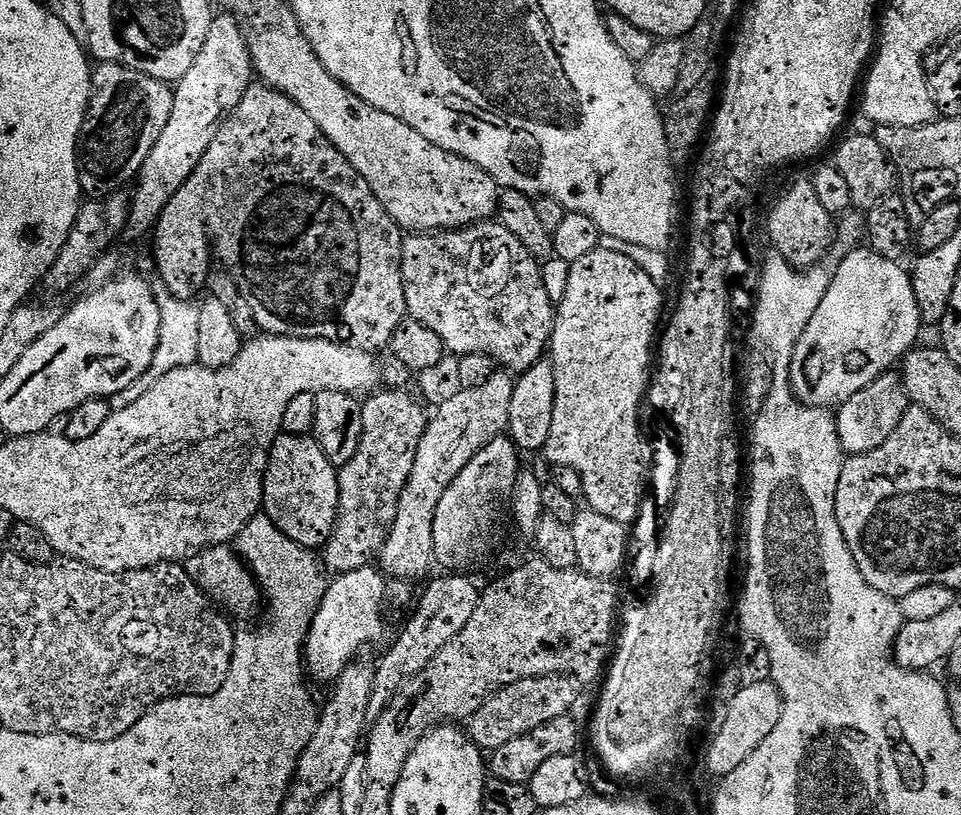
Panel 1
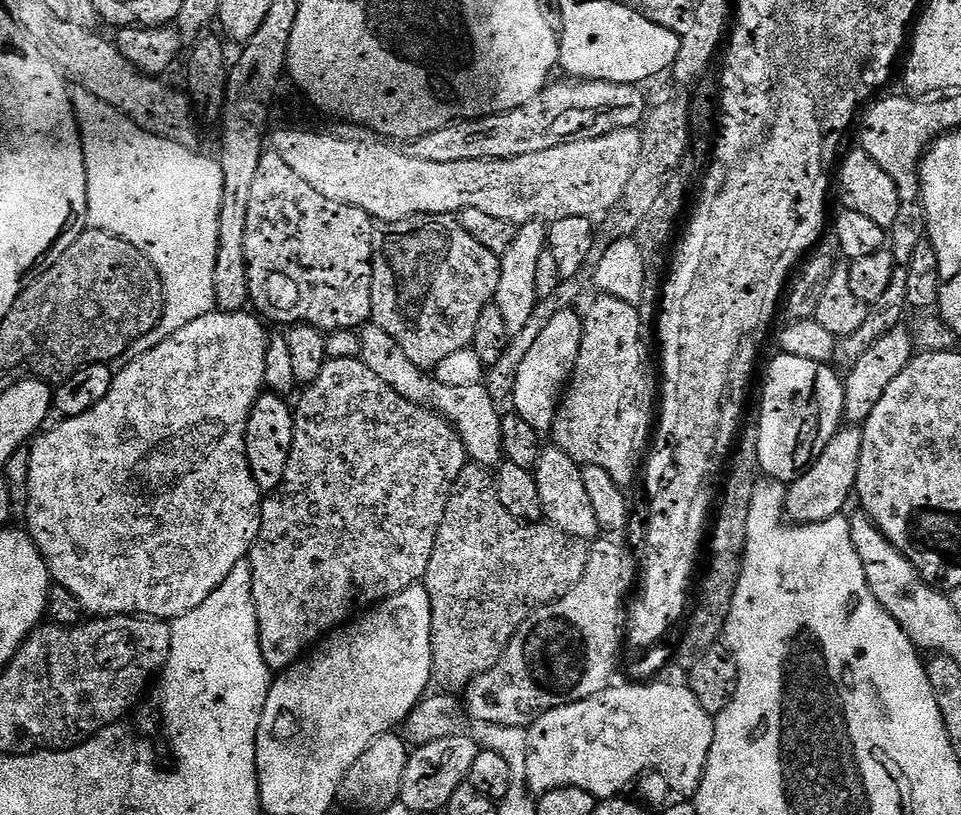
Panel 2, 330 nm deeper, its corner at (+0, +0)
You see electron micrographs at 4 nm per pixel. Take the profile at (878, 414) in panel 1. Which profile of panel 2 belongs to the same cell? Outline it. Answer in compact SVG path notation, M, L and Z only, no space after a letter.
M844 426L827 437L824 449L819 449L818 455L807 466L807 469L790 484L788 492L788 512L786 508L786 516L789 521L796 524L817 524L823 520L829 520L835 516L841 515L845 511L844 503L848 500L848 495L853 495L856 487L856 479L858 478L858 458L862 458L862 431L856 426Z

